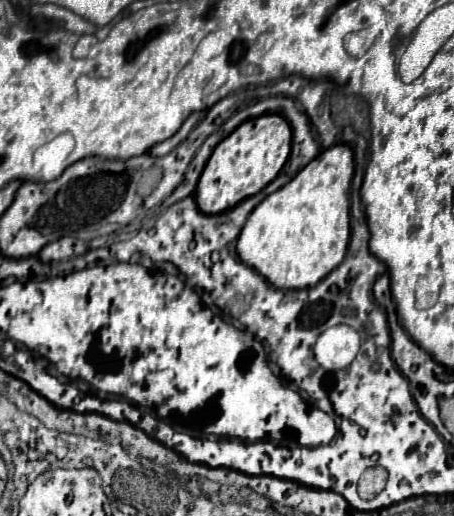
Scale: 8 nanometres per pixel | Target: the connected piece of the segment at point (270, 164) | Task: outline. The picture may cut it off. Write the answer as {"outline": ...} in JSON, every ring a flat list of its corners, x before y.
{"outline":[[264,114,242,122,230,136,226,136,206,162,196,186,194,200,204,214,222,214,238,202,260,192,282,170,290,156,292,130,278,114]]}

